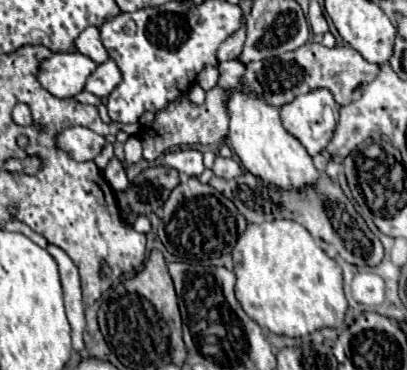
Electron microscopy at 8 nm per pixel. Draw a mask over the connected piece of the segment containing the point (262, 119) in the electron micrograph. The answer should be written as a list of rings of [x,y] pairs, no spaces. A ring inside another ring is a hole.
[[[238,60],[220,62],[220,80],[218,86],[232,90],[232,96],[226,104],[230,114],[230,146],[240,156],[242,166],[258,176],[260,180],[266,180],[268,184],[274,184],[278,190],[306,190],[312,188],[320,180],[320,172],[316,170],[312,156],[306,152],[306,148],[284,130],[280,124],[280,110],[274,110],[274,106],[266,106],[264,102],[258,102],[256,98],[250,98],[240,92],[238,82],[244,74],[244,64]]]

